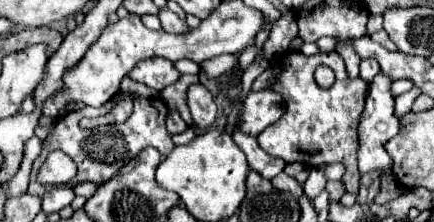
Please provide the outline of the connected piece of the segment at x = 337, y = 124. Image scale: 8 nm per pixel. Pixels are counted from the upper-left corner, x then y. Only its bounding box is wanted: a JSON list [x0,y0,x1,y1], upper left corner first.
[257,51,367,195]

